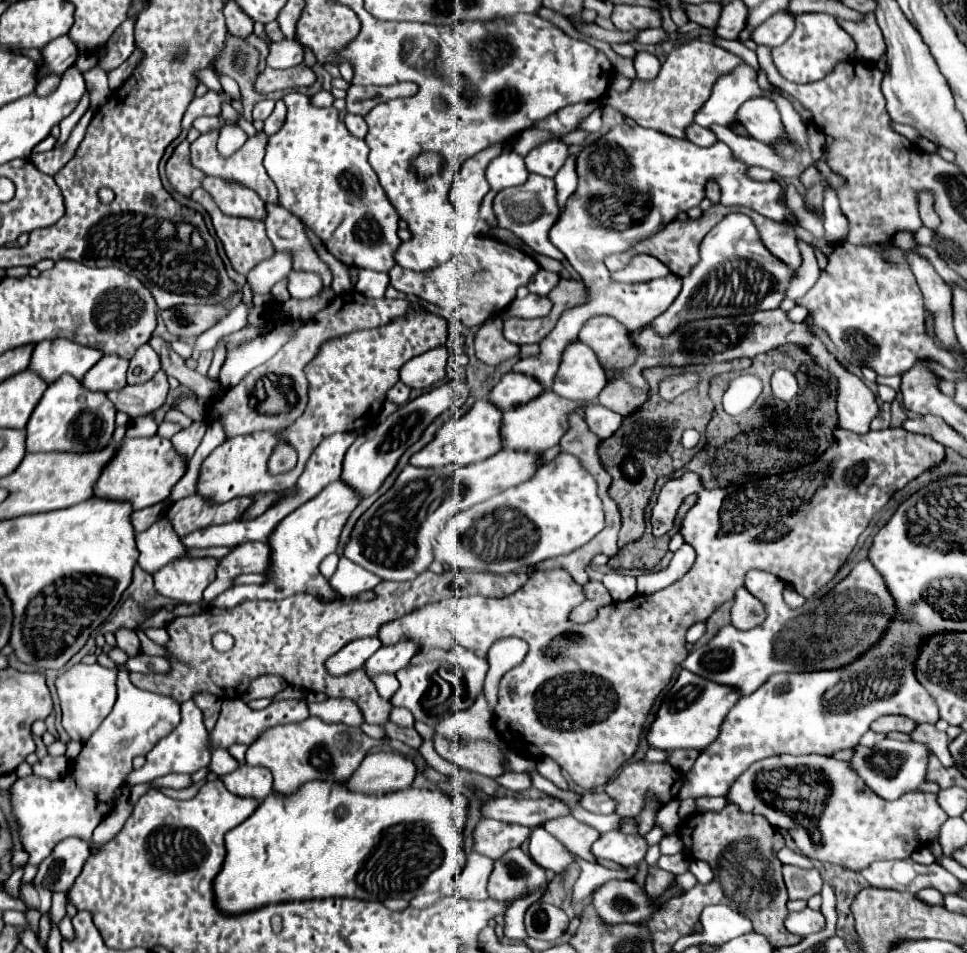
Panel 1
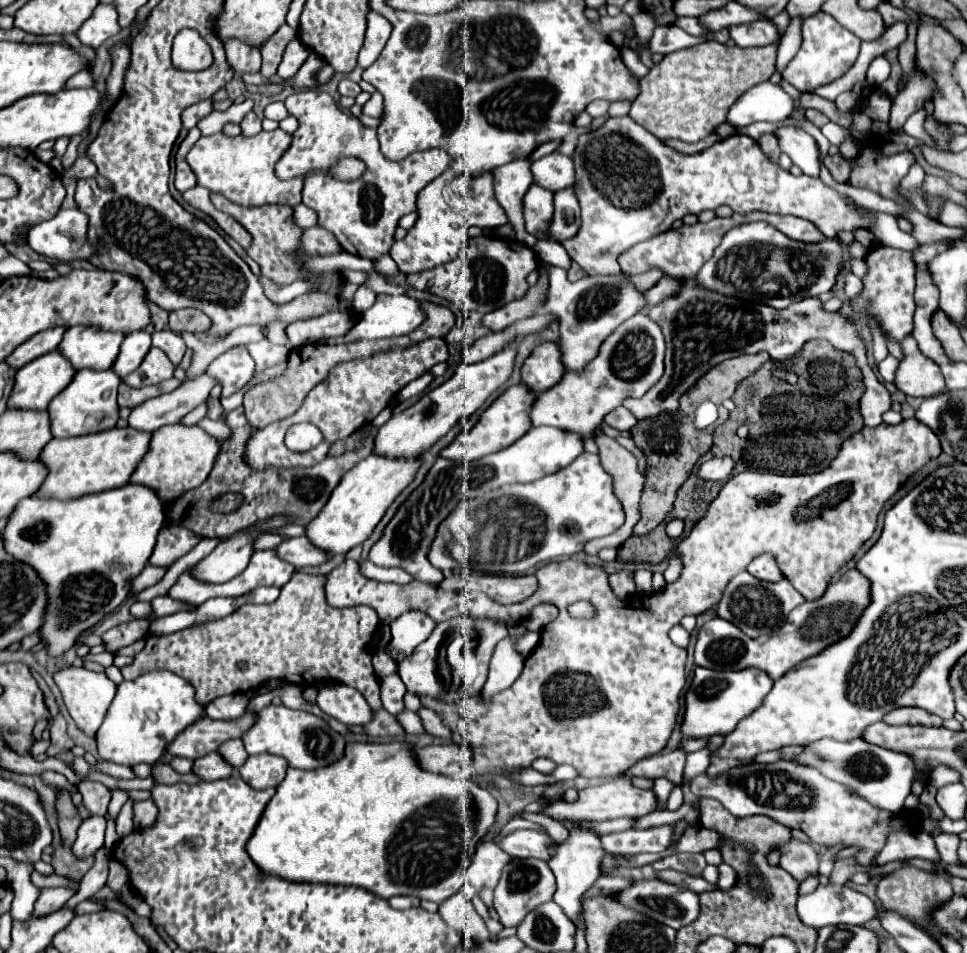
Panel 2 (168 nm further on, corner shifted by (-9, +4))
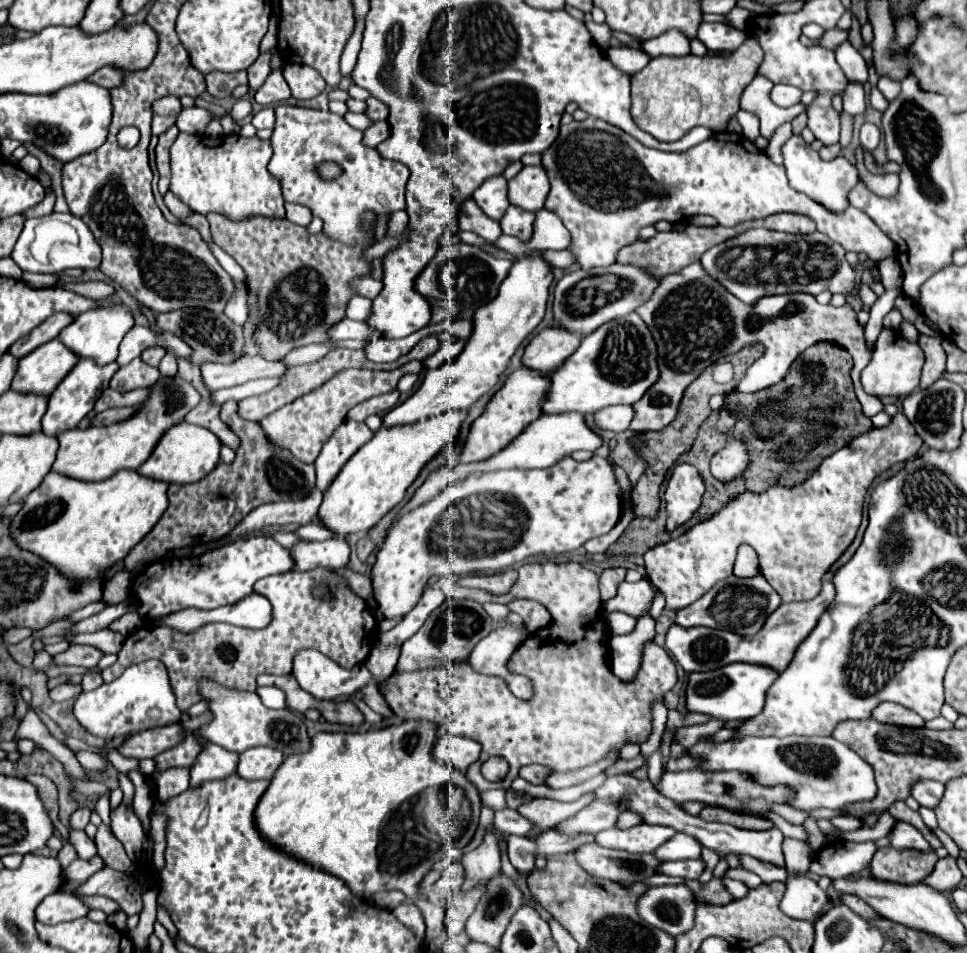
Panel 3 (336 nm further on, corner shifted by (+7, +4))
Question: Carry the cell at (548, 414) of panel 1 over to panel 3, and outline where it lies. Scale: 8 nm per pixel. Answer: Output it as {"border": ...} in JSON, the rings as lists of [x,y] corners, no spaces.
{"border":[[[636,312],[616,318],[586,336],[572,356],[550,374],[550,388],[542,402],[542,414],[580,412],[594,414],[612,404],[634,404],[658,380],[656,344],[648,326]]]}

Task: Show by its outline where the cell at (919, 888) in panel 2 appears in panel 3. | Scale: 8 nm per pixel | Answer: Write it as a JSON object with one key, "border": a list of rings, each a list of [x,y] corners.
{"border":[[[880,848],[872,858],[872,874],[884,878],[884,882],[922,882],[936,864],[938,856],[934,852],[916,852],[916,850],[896,850]]]}

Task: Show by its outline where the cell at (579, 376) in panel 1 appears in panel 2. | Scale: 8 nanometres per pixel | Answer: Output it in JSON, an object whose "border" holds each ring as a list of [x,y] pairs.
{"border":[[[546,266],[546,270],[550,278],[550,290],[544,310],[548,314],[556,314],[560,320],[558,344],[562,348],[562,360],[568,370],[580,370],[586,362],[590,362],[598,354],[598,348],[606,336],[610,336],[624,320],[642,312],[648,304],[644,292],[638,290],[624,272],[584,276],[576,282],[568,282],[566,270],[556,266]]]}

